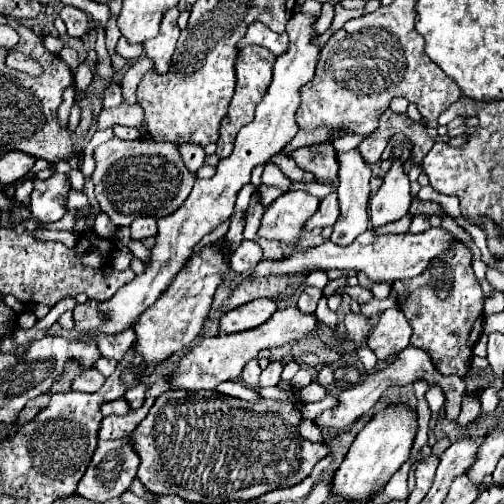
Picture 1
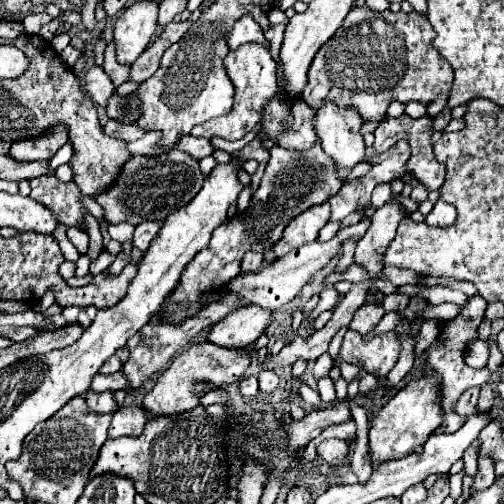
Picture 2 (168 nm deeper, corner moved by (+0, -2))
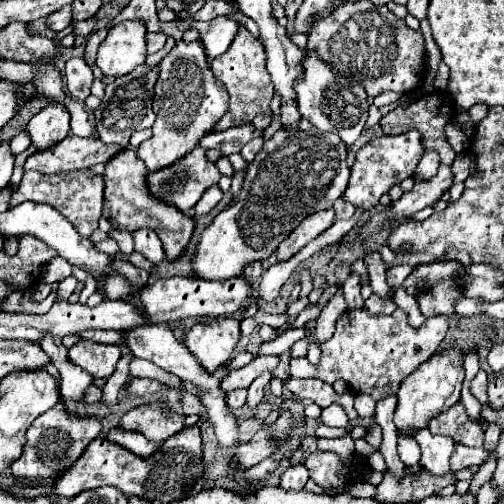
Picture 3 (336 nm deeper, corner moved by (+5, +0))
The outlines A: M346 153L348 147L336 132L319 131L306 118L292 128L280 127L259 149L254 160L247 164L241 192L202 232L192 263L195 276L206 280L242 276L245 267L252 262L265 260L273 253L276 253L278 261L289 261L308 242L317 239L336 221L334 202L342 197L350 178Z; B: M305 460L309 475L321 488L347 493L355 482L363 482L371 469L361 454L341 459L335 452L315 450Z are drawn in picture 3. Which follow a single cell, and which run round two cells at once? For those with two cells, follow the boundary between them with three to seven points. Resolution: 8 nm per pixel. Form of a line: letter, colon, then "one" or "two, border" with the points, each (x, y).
A: two, border (332, 208), (310, 213), (276, 248), (276, 252)
B: one

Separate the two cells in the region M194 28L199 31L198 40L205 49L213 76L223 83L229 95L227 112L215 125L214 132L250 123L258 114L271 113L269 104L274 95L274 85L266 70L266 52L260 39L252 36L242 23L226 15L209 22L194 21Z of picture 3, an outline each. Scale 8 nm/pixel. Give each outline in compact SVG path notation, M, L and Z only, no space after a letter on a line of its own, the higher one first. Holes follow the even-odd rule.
M226 15L213 18L209 22L194 21L194 28L199 31L198 40L205 49L205 56L208 61L212 61L225 53L240 27L242 27L242 23L230 19Z
M240 27L224 54L210 61L213 76L223 83L229 95L227 112L215 125L214 132L222 132L239 124L250 123L258 114L271 113L269 104L274 95L274 85L266 70L266 63L265 47L262 46L260 39L252 36L245 27Z

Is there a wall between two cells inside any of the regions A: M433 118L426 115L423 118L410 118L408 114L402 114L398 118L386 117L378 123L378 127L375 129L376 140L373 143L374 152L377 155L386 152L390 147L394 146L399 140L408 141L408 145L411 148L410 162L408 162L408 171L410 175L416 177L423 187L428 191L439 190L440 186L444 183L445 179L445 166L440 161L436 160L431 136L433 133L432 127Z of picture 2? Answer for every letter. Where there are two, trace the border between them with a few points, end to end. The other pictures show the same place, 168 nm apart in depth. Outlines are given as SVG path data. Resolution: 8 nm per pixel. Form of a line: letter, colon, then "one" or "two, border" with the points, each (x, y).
A: one

